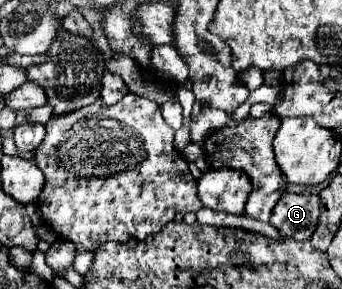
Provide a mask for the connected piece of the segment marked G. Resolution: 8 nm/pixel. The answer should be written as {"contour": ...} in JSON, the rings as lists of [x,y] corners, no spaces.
{"contour":[[[285,192],[275,210],[271,212],[271,224],[285,236],[307,240],[319,218],[319,196],[317,194],[289,194]]]}

